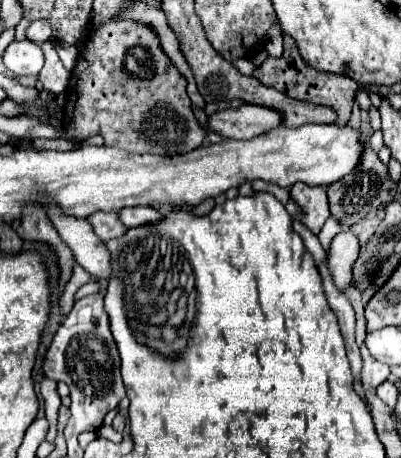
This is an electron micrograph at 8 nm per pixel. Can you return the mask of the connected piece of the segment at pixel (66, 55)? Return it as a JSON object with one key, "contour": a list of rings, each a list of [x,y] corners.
{"contour":[[[55,44],[55,50],[63,62],[63,66],[71,72],[75,66],[75,58],[77,58],[77,46],[65,46],[65,44]]]}

